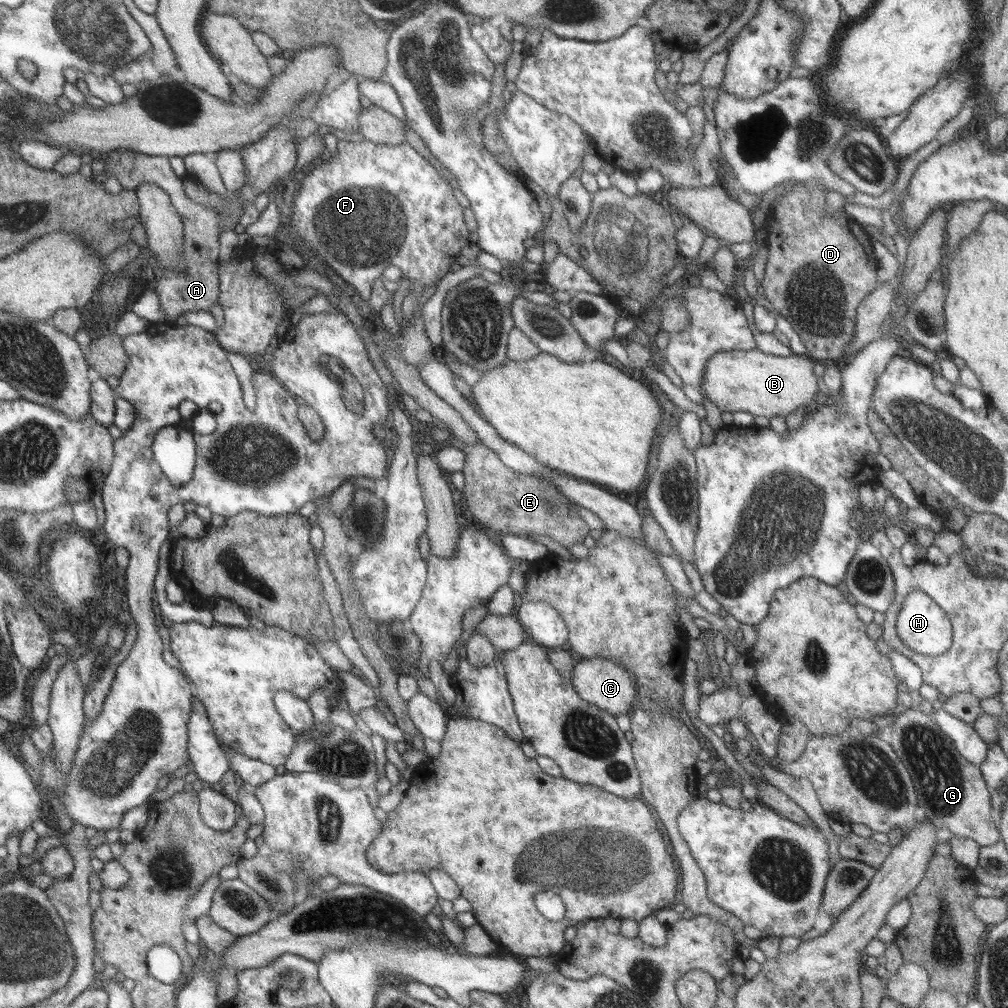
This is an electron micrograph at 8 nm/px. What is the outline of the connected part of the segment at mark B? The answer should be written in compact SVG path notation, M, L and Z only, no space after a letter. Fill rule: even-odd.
M732 350L730 352L718 352L707 360L706 370L704 370L704 382L700 387L704 398L713 402L720 410L740 414L749 412L751 415L772 417L783 416L786 418L794 410L803 408L808 412L816 407L816 396L820 392L818 389L818 379L814 375L815 360L806 355L792 354L787 357L772 356L764 354L760 350Z

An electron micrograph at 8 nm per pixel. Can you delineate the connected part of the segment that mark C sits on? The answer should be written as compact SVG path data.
M605 658L582 659L572 671L571 683L575 685L576 692L592 706L605 710L612 716L630 714L630 706L633 706L634 698L637 695L637 684L634 677L614 660Z

